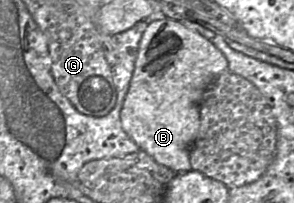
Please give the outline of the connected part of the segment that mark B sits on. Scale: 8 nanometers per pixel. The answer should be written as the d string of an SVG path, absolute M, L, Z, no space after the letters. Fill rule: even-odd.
M163 18L149 23L121 110L124 131L159 164L176 174L189 172L189 151L199 131L205 92L215 78L227 71L228 62L221 51L180 21Z

